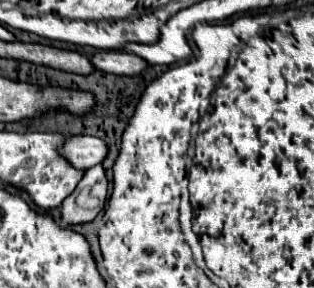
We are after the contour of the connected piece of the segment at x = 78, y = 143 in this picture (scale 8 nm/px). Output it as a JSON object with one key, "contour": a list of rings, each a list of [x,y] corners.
{"contour":[[[67,135],[59,151],[75,169],[89,169],[105,159],[107,145],[99,137]]]}

